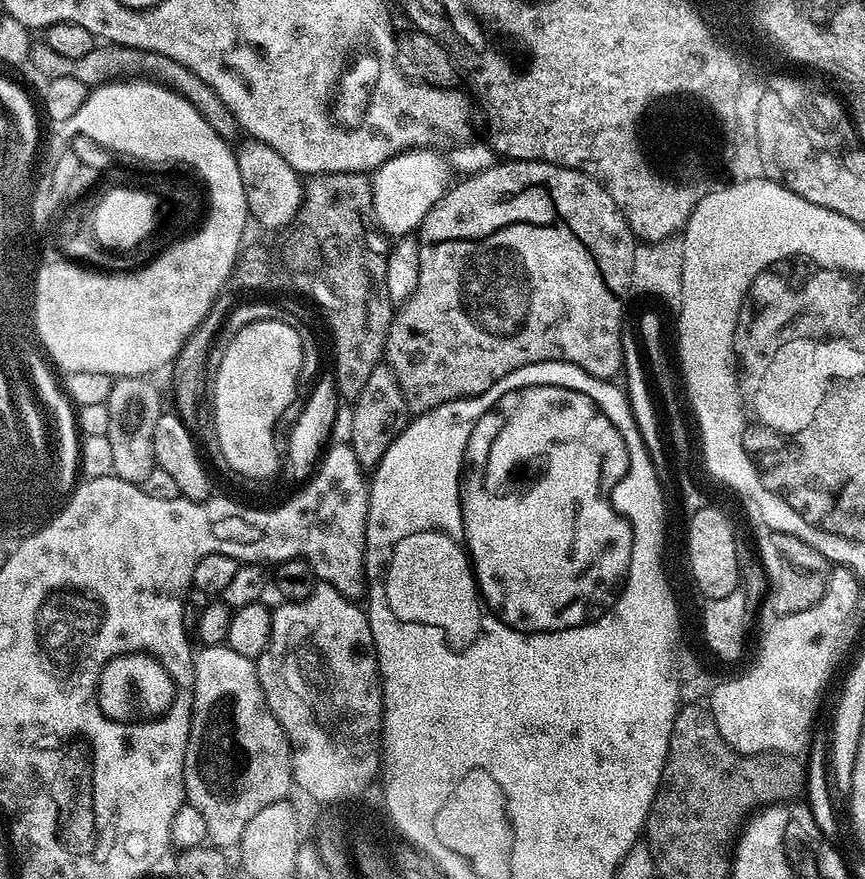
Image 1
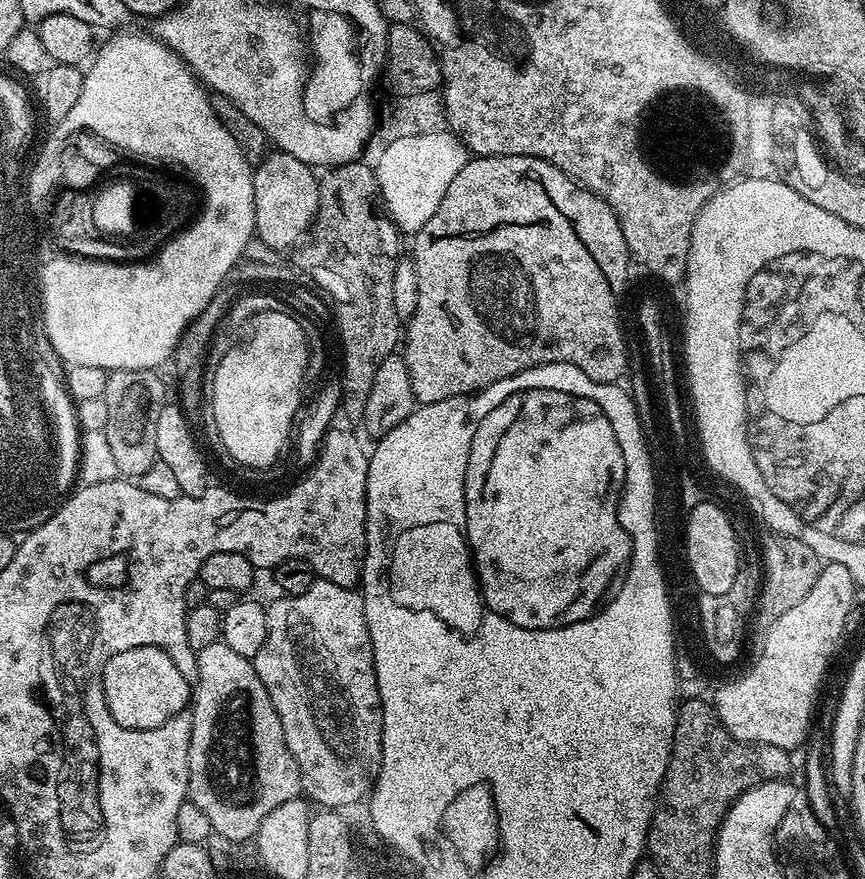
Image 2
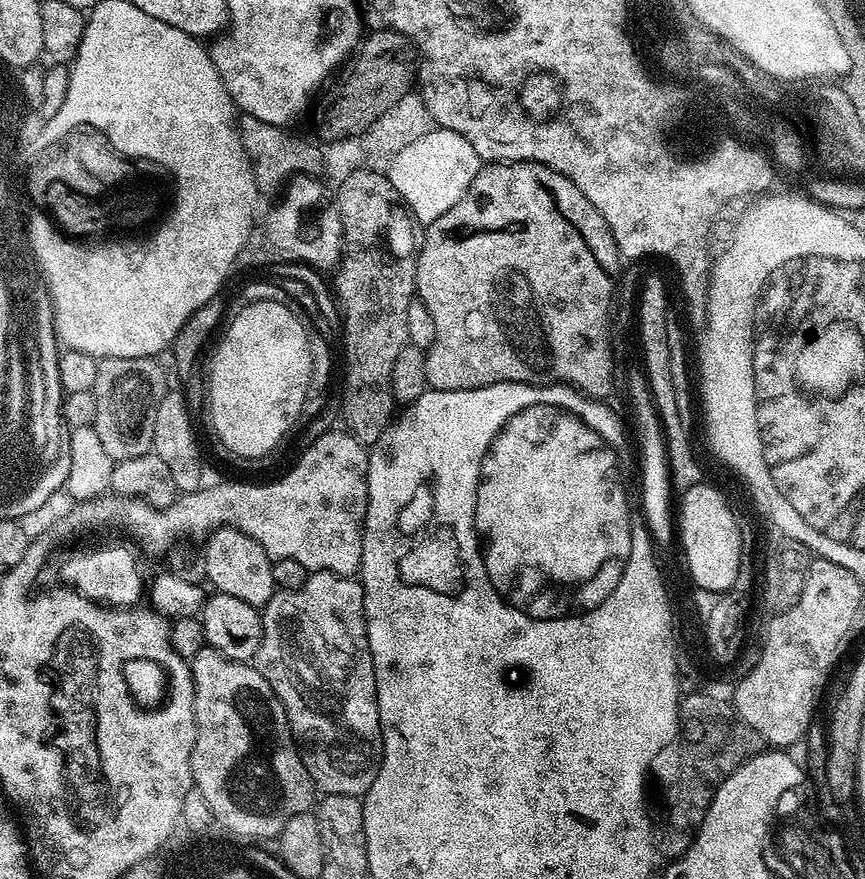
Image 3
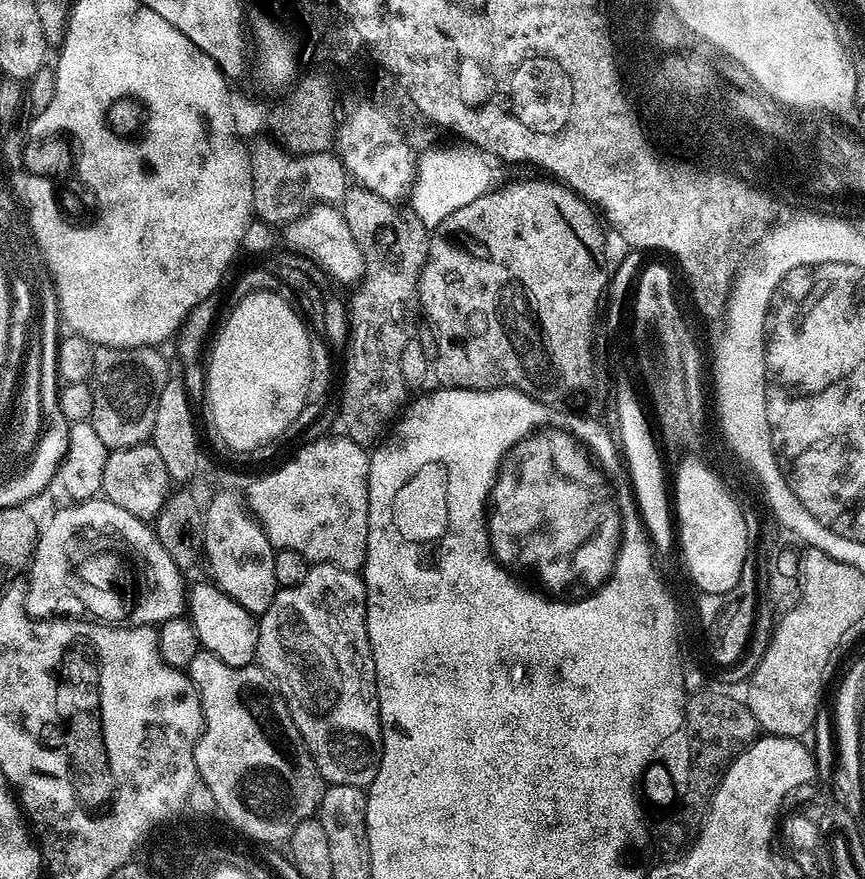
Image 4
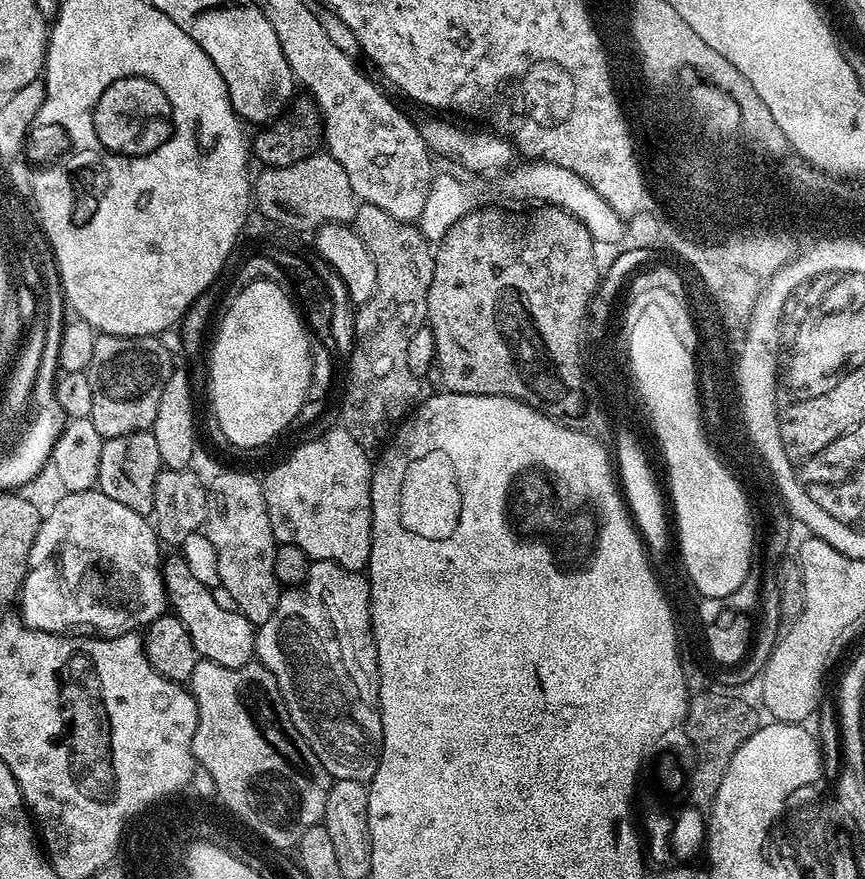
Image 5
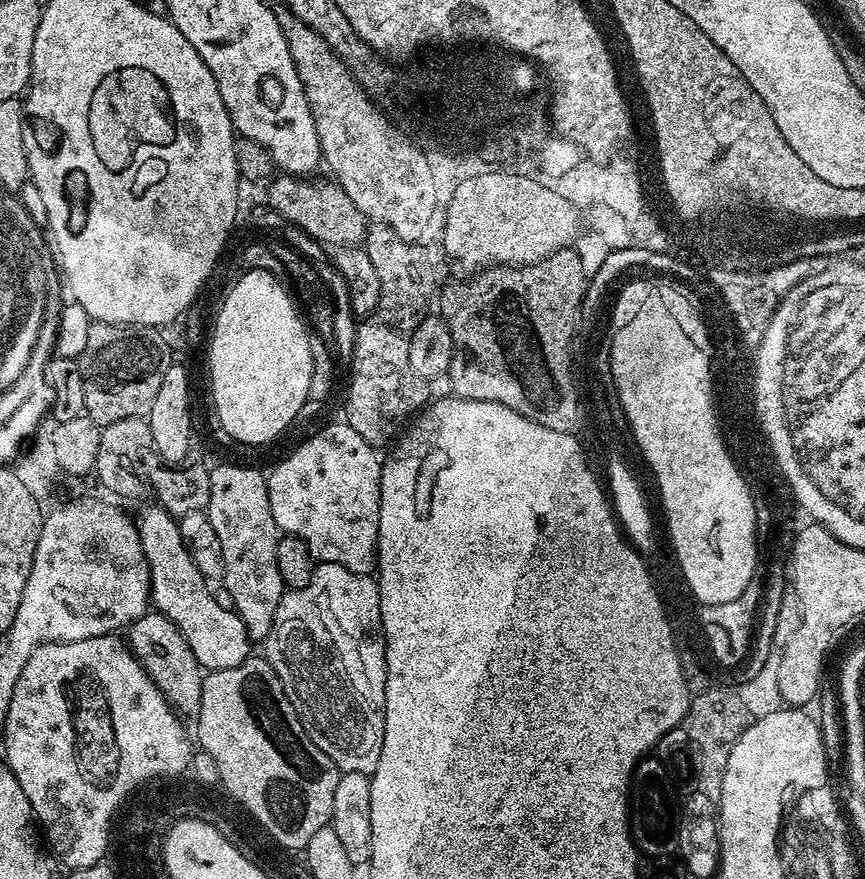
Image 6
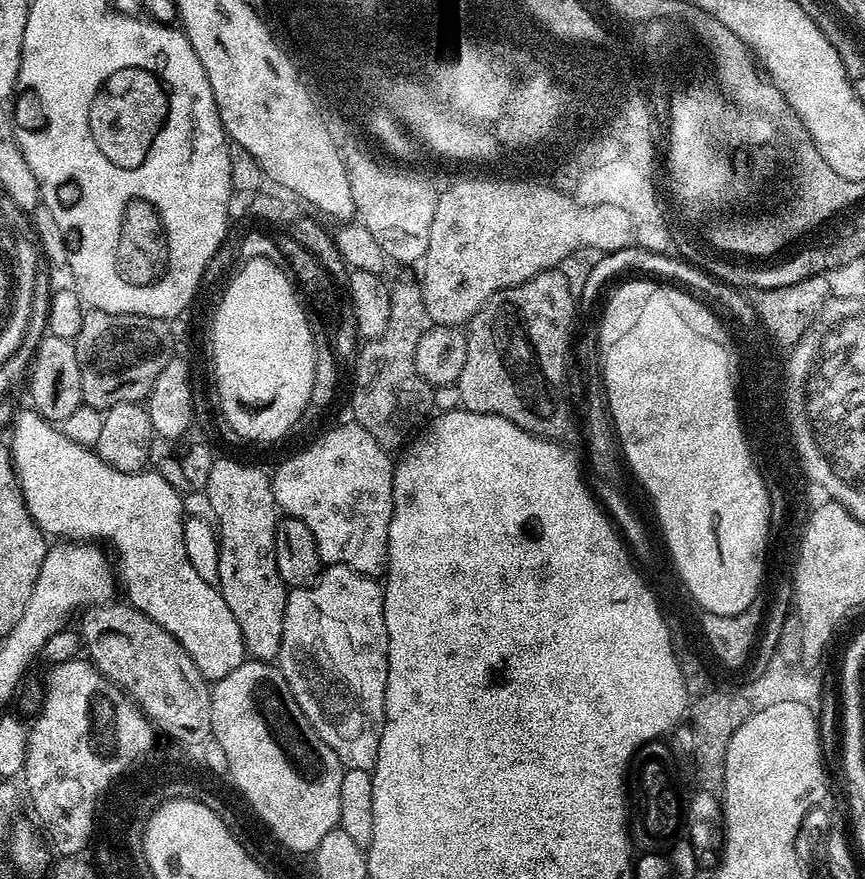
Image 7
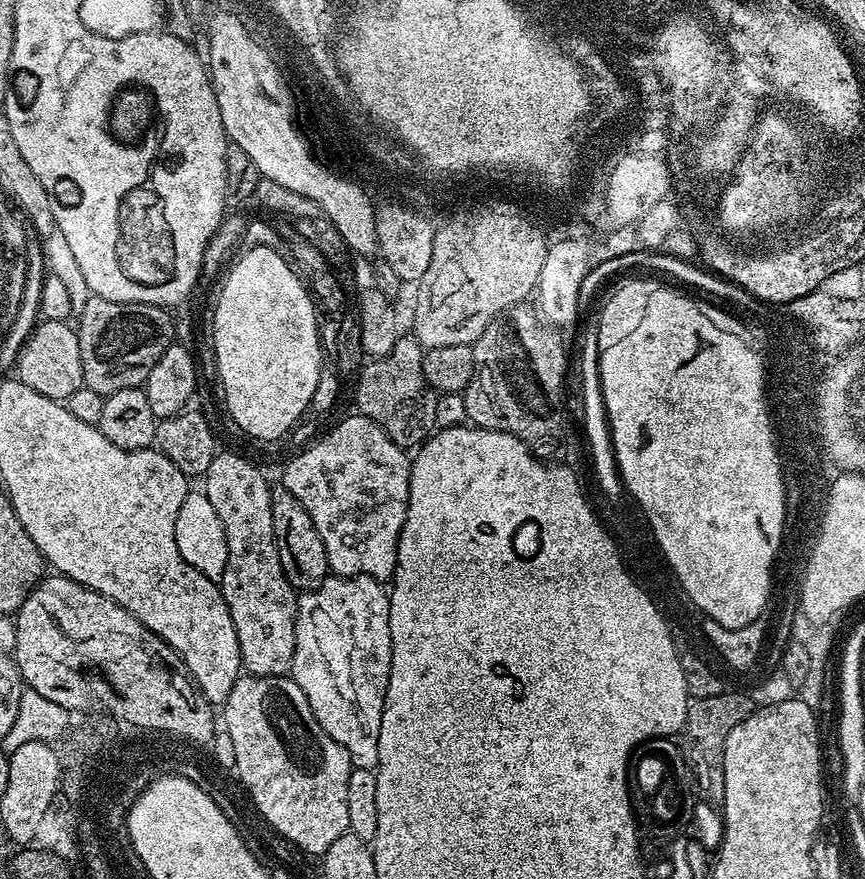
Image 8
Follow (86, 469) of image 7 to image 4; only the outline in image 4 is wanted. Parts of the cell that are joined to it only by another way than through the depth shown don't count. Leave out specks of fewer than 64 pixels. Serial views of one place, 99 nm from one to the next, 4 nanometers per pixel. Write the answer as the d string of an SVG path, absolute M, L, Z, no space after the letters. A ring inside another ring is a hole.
M211 582L191 585L187 593L187 615L200 639L200 647L205 652L213 652L226 666L249 667L256 660L256 647L260 626L257 617L247 612L234 598L230 598L221 588Z

